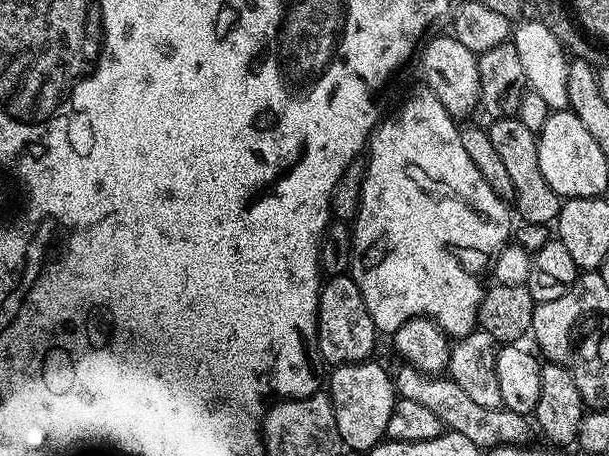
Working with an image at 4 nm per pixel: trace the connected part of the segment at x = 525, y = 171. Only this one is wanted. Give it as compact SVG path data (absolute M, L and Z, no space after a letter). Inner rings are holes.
M500 116L493 122L496 123L493 126L489 125L487 131L494 148L498 148L498 156L502 156L502 162L510 172L510 178L514 180L515 213L519 217L521 214L521 219L530 224L548 226L555 223L556 217L560 214L562 199L554 192L554 188L550 188L550 184L546 184L546 176L542 174L542 168L539 167L537 131L526 128L526 124L522 124L518 116Z

